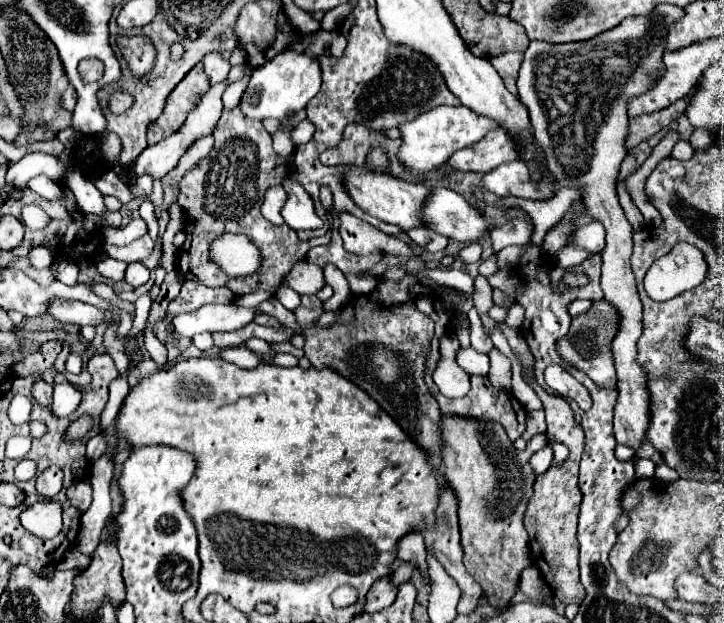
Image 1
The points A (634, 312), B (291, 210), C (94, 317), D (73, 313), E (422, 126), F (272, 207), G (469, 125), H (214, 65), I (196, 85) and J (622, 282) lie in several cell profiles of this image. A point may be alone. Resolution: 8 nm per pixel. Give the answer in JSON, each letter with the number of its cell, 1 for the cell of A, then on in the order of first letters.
{"A":1,"B":2,"C":3,"D":3,"E":4,"F":5,"G":4,"H":6,"I":7,"J":1}

